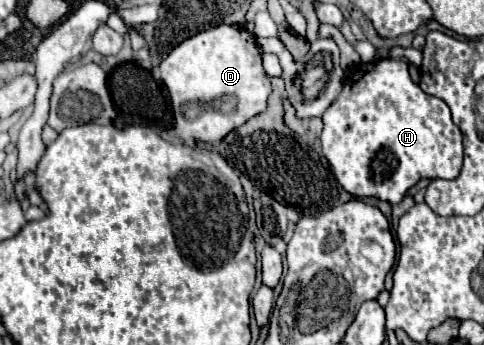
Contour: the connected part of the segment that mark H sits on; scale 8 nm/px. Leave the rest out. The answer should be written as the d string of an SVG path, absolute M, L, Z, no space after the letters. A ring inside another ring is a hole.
M378 59L372 63L360 63L348 71L344 89L338 99L322 115L322 151L328 159L338 183L354 197L378 197L400 203L404 193L420 179L456 179L462 169L464 149L462 133L452 123L448 105L424 93L408 73L408 63L400 59Z

